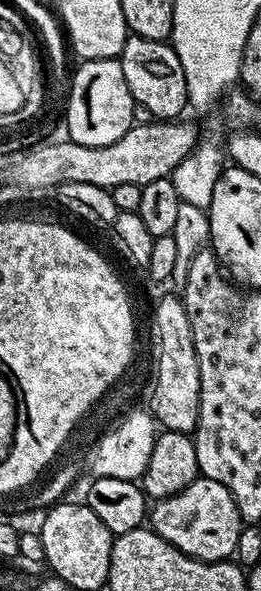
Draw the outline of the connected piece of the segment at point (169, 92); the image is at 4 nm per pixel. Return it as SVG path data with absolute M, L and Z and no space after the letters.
M129 34L118 58L122 77L126 77L133 100L145 104L160 121L176 121L183 116L180 114L188 107L186 73L182 73L182 61L178 61L178 53L171 42L150 41L146 37Z

